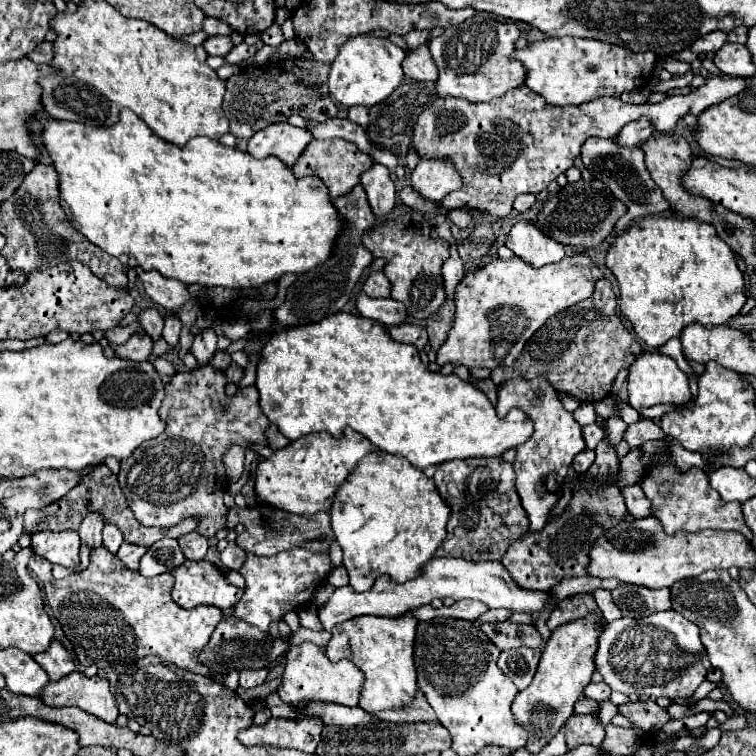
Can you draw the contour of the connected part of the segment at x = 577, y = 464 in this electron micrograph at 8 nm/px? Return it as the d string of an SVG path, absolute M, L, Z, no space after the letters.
M585 449L585 451L581 451L581 453L573 459L573 467L575 467L577 473L583 473L583 471L587 471L587 469L591 467L593 461L595 461L595 453L593 453L591 449Z

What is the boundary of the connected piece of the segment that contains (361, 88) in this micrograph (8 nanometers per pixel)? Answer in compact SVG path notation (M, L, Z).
M361 35L349 39L347 43L343 43L337 59L331 63L331 73L329 73L331 97L343 107L353 107L353 105L373 107L381 103L401 85L405 77L401 69L403 59L405 51L387 39L379 39L373 35Z

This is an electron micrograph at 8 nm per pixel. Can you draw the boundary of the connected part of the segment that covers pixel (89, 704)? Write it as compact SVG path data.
M73 671L65 679L47 683L43 703L51 707L79 707L107 723L115 723L119 717L119 707L109 691L109 681L99 677L85 677L81 671Z

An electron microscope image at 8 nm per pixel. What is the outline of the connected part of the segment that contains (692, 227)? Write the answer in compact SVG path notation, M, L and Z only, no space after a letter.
M645 217L637 219L623 235L611 243L605 265L611 269L619 283L619 309L621 315L633 325L633 331L649 347L661 347L673 337L681 337L681 331L689 323L701 325L723 325L739 313L745 305L745 277L737 267L735 253L719 239L715 227L697 219L677 217Z

